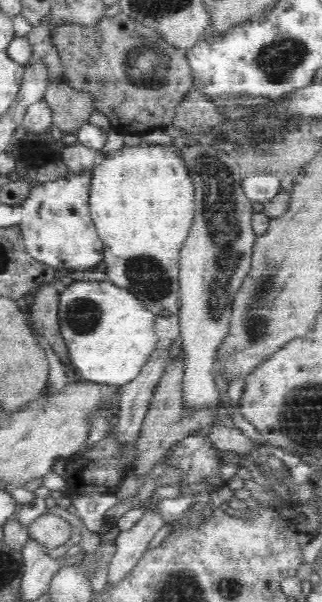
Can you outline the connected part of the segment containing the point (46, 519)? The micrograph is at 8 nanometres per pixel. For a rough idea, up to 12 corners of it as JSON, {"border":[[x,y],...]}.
{"border":[[53,510],[29,524],[29,534],[54,549],[74,526]]}

